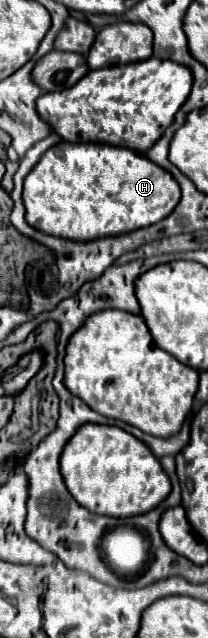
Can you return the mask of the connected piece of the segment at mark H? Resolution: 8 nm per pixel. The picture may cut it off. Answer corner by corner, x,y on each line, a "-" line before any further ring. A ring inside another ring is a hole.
57,143
25,177
25,221
47,235
93,241
131,233
165,219
179,203
179,185
145,155
101,143

